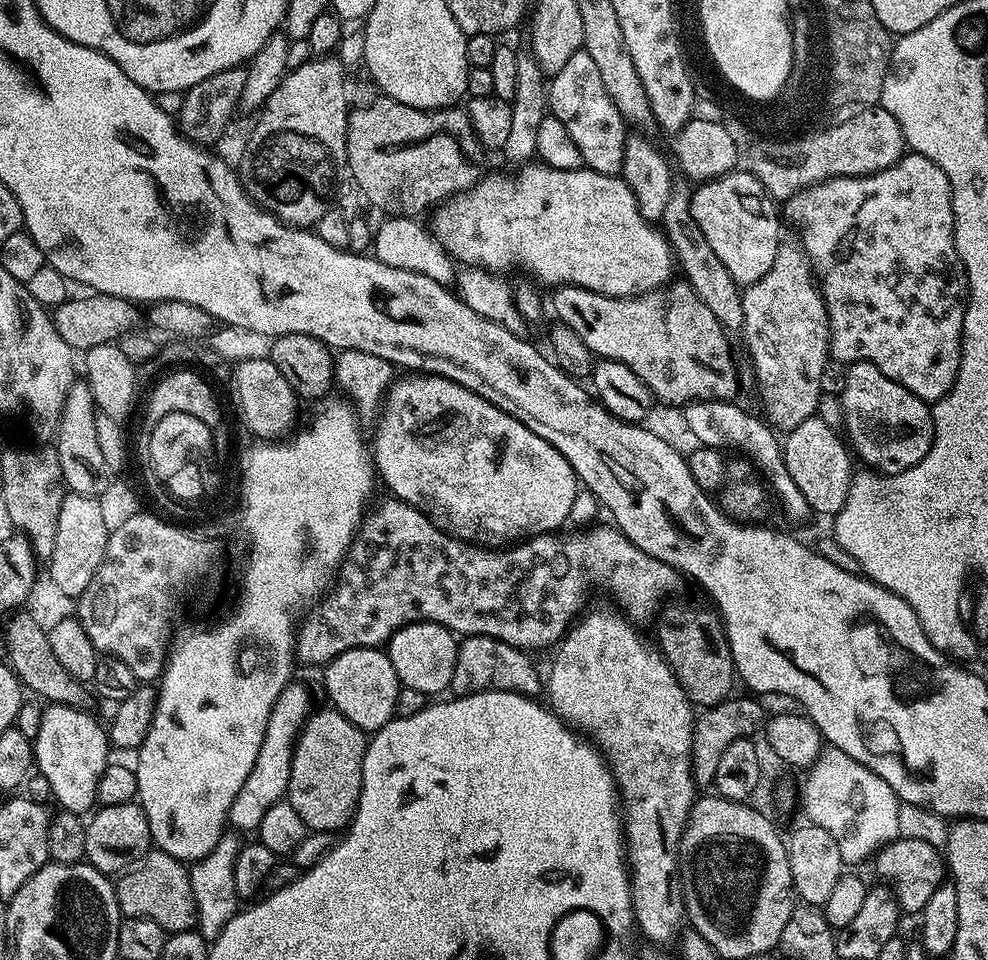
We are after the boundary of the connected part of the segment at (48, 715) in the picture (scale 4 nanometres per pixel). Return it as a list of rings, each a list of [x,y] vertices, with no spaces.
[[[49,703],[47,707],[44,708],[44,713],[42,714],[42,726],[38,726],[38,738],[34,741],[34,764],[38,769],[38,772],[41,772],[41,774],[44,775],[44,780],[48,783],[48,788],[52,791],[53,798],[60,803],[59,807],[63,809],[63,811],[74,812],[77,814],[85,814],[84,812],[88,811],[88,813],[91,813],[93,809],[97,807],[96,791],[98,790],[98,778],[102,778],[102,770],[108,763],[110,763],[110,756],[108,756],[108,752],[110,753],[110,741],[105,725],[103,723],[99,724],[90,713],[83,712],[82,709],[83,707],[74,704]]]

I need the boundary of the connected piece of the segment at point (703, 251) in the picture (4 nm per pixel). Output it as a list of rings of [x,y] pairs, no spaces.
[[[676,170],[672,174],[672,189],[670,199],[666,201],[666,210],[662,221],[662,231],[668,240],[668,245],[672,248],[675,263],[684,271],[683,279],[698,294],[702,302],[706,302],[706,307],[714,318],[724,327],[729,334],[739,333],[744,327],[742,318],[742,288],[730,278],[730,270],[722,266],[722,261],[718,259],[718,254],[710,250],[710,242],[702,234],[698,227],[698,222],[694,222],[692,217],[692,194],[694,188],[687,176],[683,172]]]

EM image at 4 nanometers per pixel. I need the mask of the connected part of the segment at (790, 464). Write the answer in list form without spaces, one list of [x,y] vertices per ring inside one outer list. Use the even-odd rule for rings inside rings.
[[[815,415],[794,426],[794,430],[783,437],[782,447],[786,470],[790,470],[790,478],[794,478],[798,490],[802,490],[806,502],[810,502],[813,513],[820,515],[821,512],[827,518],[835,517],[836,512],[842,510],[842,502],[846,502],[846,494],[854,475],[853,457],[841,433],[826,426],[826,422]]]

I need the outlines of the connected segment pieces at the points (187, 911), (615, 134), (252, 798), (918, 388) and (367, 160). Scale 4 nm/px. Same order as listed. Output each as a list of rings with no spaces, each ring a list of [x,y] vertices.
[[[149,850],[115,881],[114,887],[121,917],[150,918],[166,934],[190,932],[197,927],[192,877],[183,860]]]
[[[576,52],[574,58],[570,58],[570,62],[566,62],[566,66],[551,77],[548,107],[550,114],[558,118],[562,126],[566,126],[570,138],[574,138],[585,168],[607,176],[620,176],[623,173],[624,148],[628,145],[630,132],[618,106],[614,106],[610,94],[606,94],[606,86],[602,86],[602,78],[598,75],[598,66],[594,66],[588,52]]]
[[[289,683],[288,687],[282,690],[278,702],[274,702],[274,710],[270,710],[270,722],[266,722],[266,738],[262,738],[262,750],[258,750],[258,758],[254,758],[254,767],[250,774],[246,774],[242,790],[238,790],[234,802],[230,802],[227,823],[231,827],[233,824],[237,833],[255,833],[262,822],[262,814],[266,814],[270,806],[288,795],[292,750],[296,746],[296,737],[314,708],[307,690],[296,683]]]
[[[909,151],[901,156],[898,162],[894,162],[894,166],[878,170],[869,176],[843,176],[803,188],[786,201],[782,212],[786,220],[788,215],[789,222],[796,224],[797,230],[800,231],[799,243],[812,261],[817,277],[822,281],[824,305],[828,311],[828,351],[831,359],[841,360],[841,365],[844,366],[857,364],[859,360],[870,362],[878,366],[878,370],[882,370],[886,378],[898,382],[919,400],[925,402],[941,400],[954,386],[960,369],[960,340],[964,337],[964,306],[968,299],[968,275],[964,272],[964,264],[960,260],[954,242],[956,219],[952,205],[952,191],[946,174],[942,174],[942,170],[938,170],[938,166],[930,162],[930,158]]]
[[[379,98],[365,108],[353,107],[348,113],[347,171],[352,171],[360,192],[380,212],[389,217],[419,217],[419,212],[435,209],[446,200],[465,192],[485,175],[486,150],[470,126],[463,107],[435,108],[433,112],[406,106],[397,100]]]

